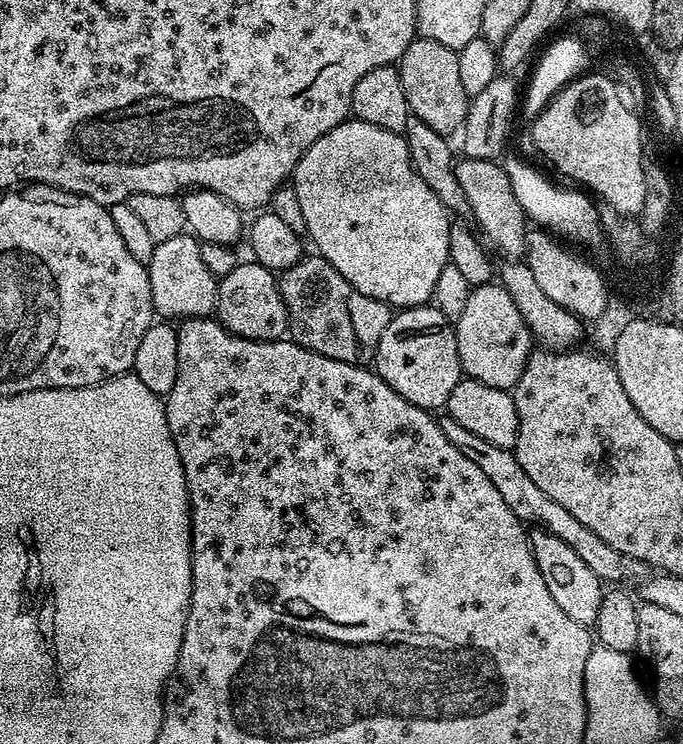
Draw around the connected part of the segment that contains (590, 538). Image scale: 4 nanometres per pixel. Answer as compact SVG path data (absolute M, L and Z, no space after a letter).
M450 418L441 419L440 425L442 434L446 434L446 438L450 438L450 442L454 442L454 446L458 446L458 450L462 450L462 454L466 454L466 458L470 458L470 462L475 462L482 470L482 474L486 474L490 478L490 482L494 482L498 494L502 494L506 506L510 506L510 510L514 510L514 514L519 520L523 520L525 525L535 526L537 529L562 538L562 542L566 542L570 546L570 550L574 550L574 554L578 554L578 558L582 558L582 562L586 562L586 566L590 566L590 570L594 570L594 574L602 582L620 586L625 583L623 580L637 579L636 581L639 581L645 575L646 565L643 560L630 558L630 554L622 554L618 550L614 550L614 546L602 542L602 538L598 538L598 534L594 534L594 530L590 530L590 526L582 526L582 522L578 522L578 518L574 518L574 514L570 514L570 510L566 510L566 506L554 502L554 498L550 498L550 494L546 494L540 489L531 480L530 474L526 474L526 470L522 470L513 449L493 446L491 442L486 442L486 438L478 438L478 434L473 434L470 430L466 430L466 426L462 426Z

